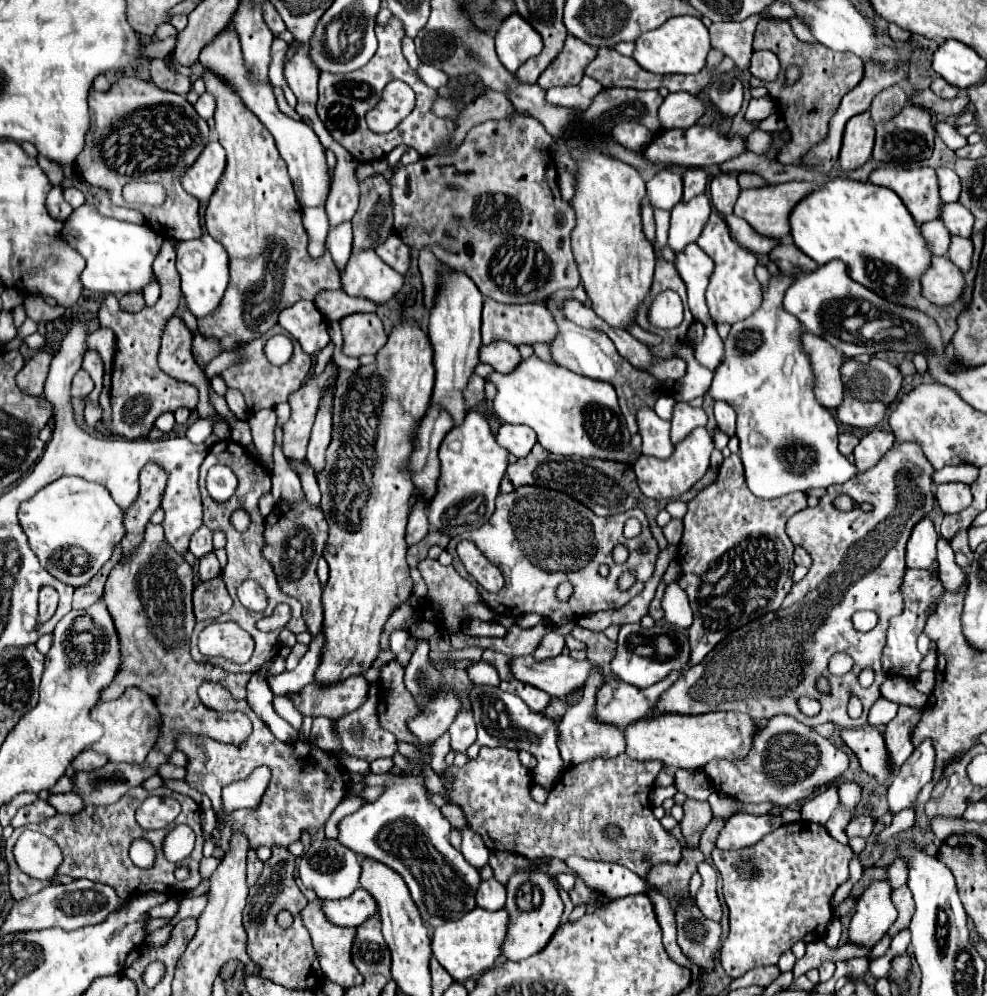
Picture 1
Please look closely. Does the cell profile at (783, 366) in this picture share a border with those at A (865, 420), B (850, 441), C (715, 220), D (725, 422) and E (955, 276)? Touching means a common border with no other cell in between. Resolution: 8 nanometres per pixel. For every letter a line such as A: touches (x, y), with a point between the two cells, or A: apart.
A: touches (835, 418)
B: touches (838, 446)
C: touches (755, 310)
D: touches (733, 409)
E: apart

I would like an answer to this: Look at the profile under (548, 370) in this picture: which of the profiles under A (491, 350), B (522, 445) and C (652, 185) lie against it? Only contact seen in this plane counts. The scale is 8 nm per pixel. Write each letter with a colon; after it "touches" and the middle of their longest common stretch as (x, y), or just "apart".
A: touches (507, 372)
B: touches (526, 426)
C: apart

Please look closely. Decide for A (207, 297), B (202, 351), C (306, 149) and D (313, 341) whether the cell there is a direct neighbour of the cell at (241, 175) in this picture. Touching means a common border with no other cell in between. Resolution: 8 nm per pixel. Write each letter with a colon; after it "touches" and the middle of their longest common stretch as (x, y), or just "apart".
A: touches (228, 273)
B: touches (212, 338)
C: touches (285, 163)
D: touches (292, 305)

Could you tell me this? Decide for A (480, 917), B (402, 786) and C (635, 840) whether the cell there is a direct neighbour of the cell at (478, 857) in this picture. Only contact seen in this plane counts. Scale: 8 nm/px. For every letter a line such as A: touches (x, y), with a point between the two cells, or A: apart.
A: apart
B: touches (468, 861)
C: touches (480, 836)

